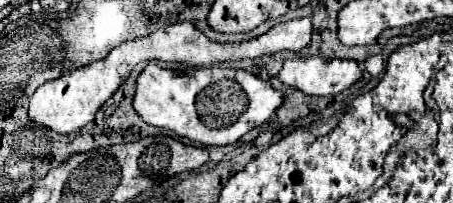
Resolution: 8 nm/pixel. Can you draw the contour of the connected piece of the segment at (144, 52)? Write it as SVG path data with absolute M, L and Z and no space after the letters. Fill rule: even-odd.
M165 26L153 34L153 38L135 38L131 42L123 42L121 46L113 48L107 58L85 64L57 80L45 82L35 90L35 94L29 100L29 118L59 134L69 134L79 128L83 128L87 122L93 120L95 112L103 106L105 100L113 96L113 92L125 82L129 72L139 62L149 60L163 60L163 62L179 62L179 64L191 64L197 68L211 66L211 64L223 64L223 62L235 62L243 58L261 58L265 56L265 42L241 42L241 44L219 44L205 38L197 28L193 26Z

